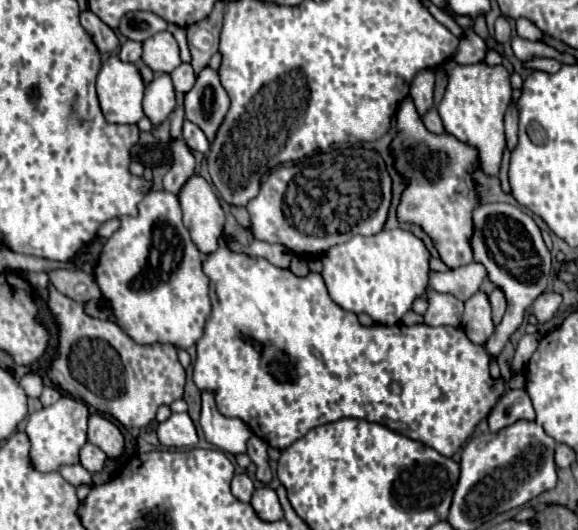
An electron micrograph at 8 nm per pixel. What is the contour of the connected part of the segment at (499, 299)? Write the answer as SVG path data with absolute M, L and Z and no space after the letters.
M494 288L490 292L490 306L492 306L494 324L498 324L506 312L506 296L504 296L504 292L500 292L500 288Z

